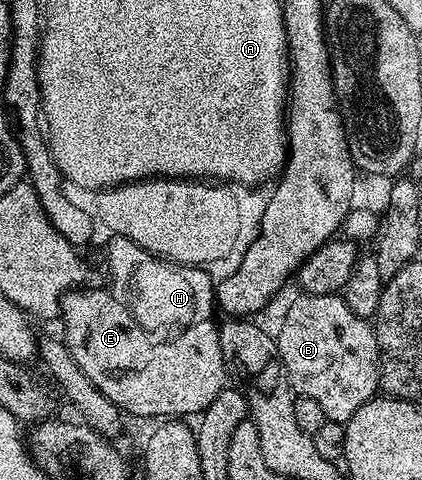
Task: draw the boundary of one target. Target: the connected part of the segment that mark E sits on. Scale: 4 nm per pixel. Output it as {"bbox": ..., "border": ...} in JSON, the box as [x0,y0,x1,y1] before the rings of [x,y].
{"bbox":[62,287,226,419],"border":[[[77,287],[68,290],[62,298],[62,322],[64,321],[64,333],[62,332],[62,340],[67,345],[70,355],[74,359],[74,363],[78,363],[78,367],[82,367],[82,375],[86,375],[86,379],[90,379],[90,383],[94,383],[94,387],[98,387],[98,391],[102,391],[102,395],[106,395],[115,403],[117,408],[125,414],[133,413],[136,417],[156,417],[155,419],[184,419],[193,413],[199,415],[203,413],[206,407],[210,407],[216,396],[226,388],[226,370],[224,360],[222,359],[222,347],[220,346],[220,330],[211,320],[202,323],[194,323],[193,325],[181,328],[173,341],[168,341],[165,345],[151,345],[148,341],[139,341],[136,338],[138,334],[138,326],[132,315],[131,310],[117,297],[117,294],[104,289],[88,289],[89,287]]]}

